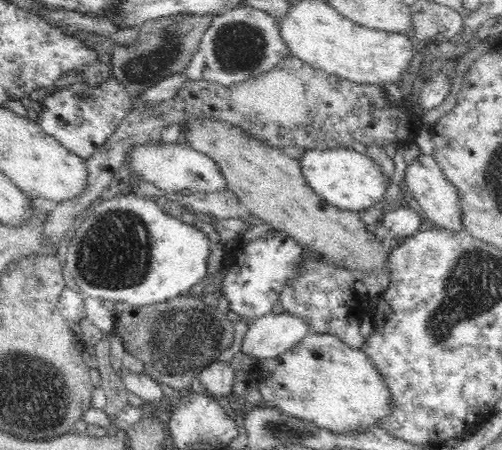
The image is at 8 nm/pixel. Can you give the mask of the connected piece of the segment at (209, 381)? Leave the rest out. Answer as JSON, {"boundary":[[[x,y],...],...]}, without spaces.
{"boundary":[[[216,359],[205,366],[198,377],[204,384],[207,394],[212,397],[227,396],[233,392],[235,373],[228,361]]]}

